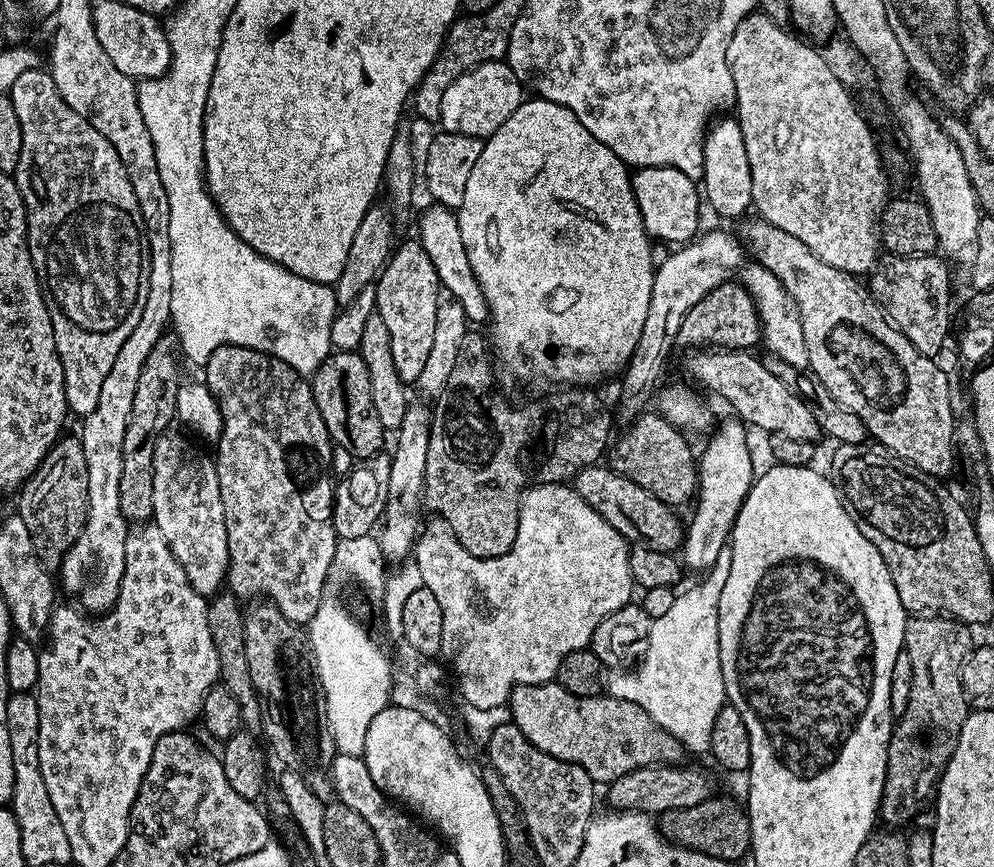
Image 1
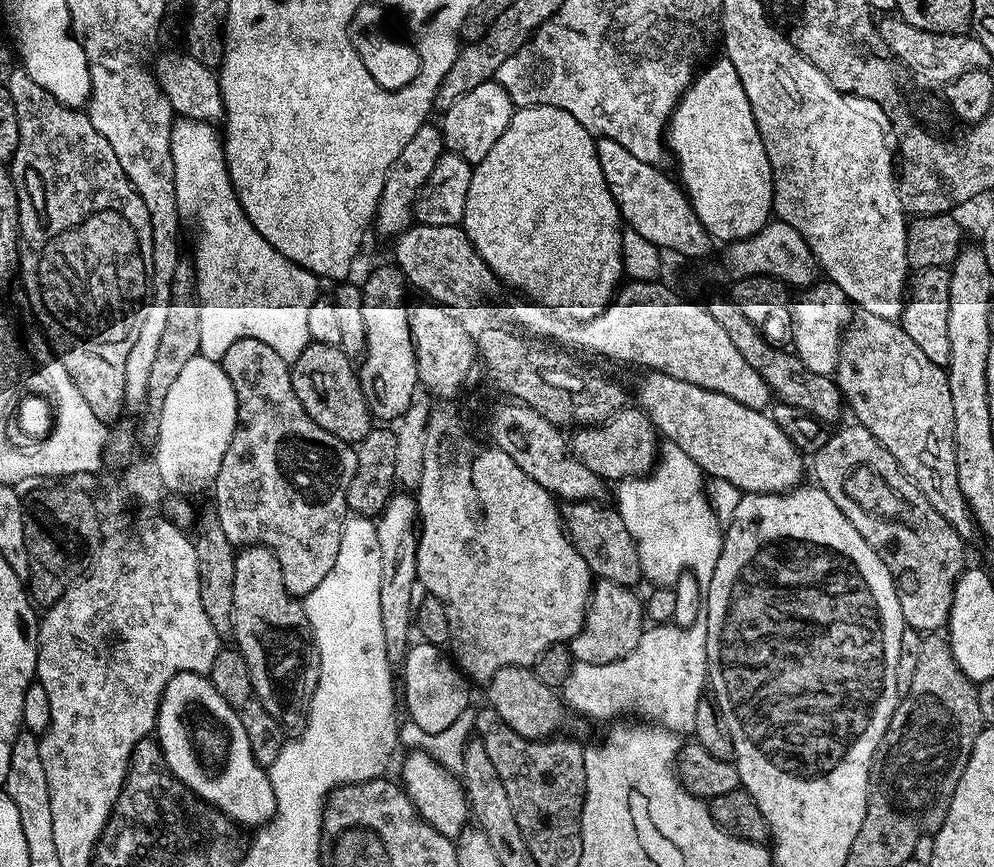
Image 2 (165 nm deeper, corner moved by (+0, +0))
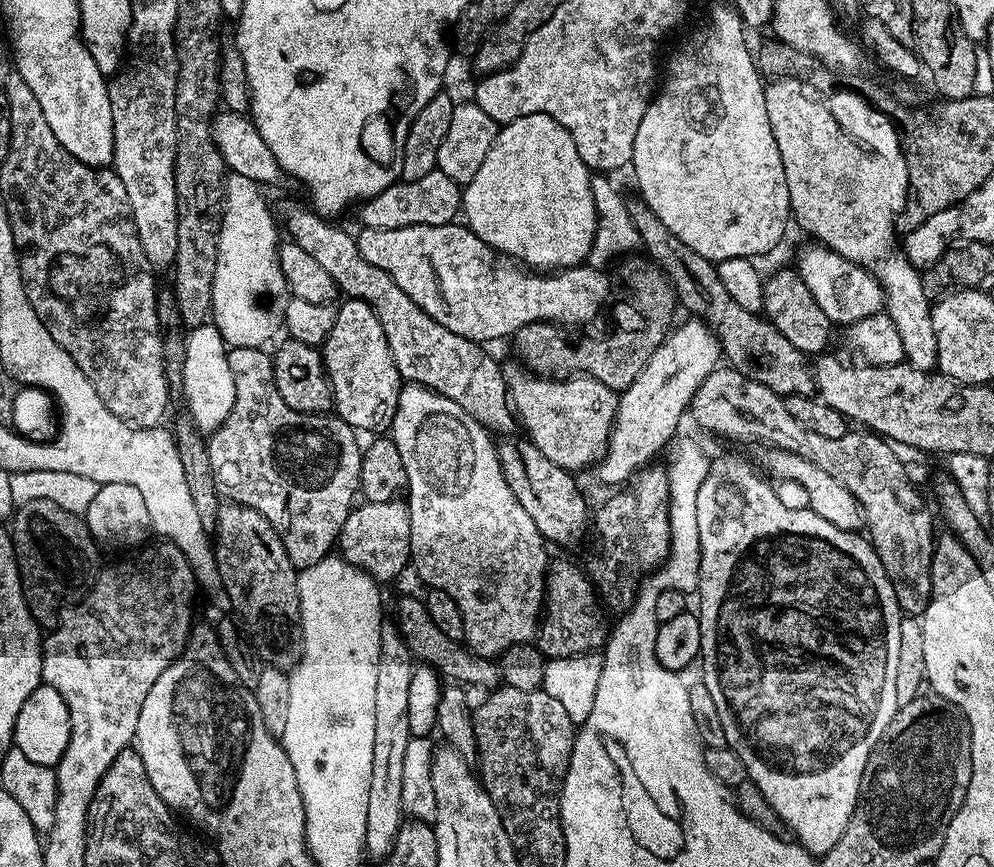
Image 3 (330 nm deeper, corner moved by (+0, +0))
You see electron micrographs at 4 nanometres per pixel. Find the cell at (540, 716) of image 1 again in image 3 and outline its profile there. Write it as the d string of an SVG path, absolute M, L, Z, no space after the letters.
M419 595L417 597L404 596L397 602L394 623L413 657L435 669L441 677L449 676L447 678L449 681L461 686L486 686L490 690L501 683L500 669L489 657L479 656L467 644L459 640L446 638L446 634L442 634L442 630L434 626L424 601Z

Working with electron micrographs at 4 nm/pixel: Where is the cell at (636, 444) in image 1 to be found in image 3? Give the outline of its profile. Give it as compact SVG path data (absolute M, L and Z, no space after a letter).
M519 362L511 363L503 365L504 381L508 384L512 411L522 432L524 428L523 435L535 448L542 450L550 462L569 472L576 474L579 468L591 469L608 448L620 405L617 392L583 374L568 374L563 378L538 376Z

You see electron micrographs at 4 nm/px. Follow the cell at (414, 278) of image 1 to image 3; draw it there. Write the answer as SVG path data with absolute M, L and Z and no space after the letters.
M345 299L337 307L334 326L322 345L324 369L332 387L332 407L335 415L342 417L352 428L372 434L384 434L394 422L394 414L398 410L398 398L402 381L398 374L398 366L394 366L394 354L390 354L390 342L386 342L386 334L382 334L382 322L378 322L378 314L372 307L361 300Z

